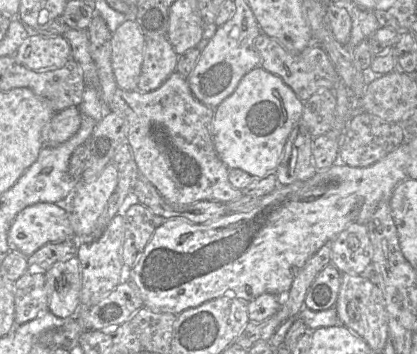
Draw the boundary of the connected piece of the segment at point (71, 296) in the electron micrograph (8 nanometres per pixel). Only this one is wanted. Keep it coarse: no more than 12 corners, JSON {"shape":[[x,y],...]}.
{"shape":[[76,255],[45,271],[48,311],[71,319],[80,308]]}

